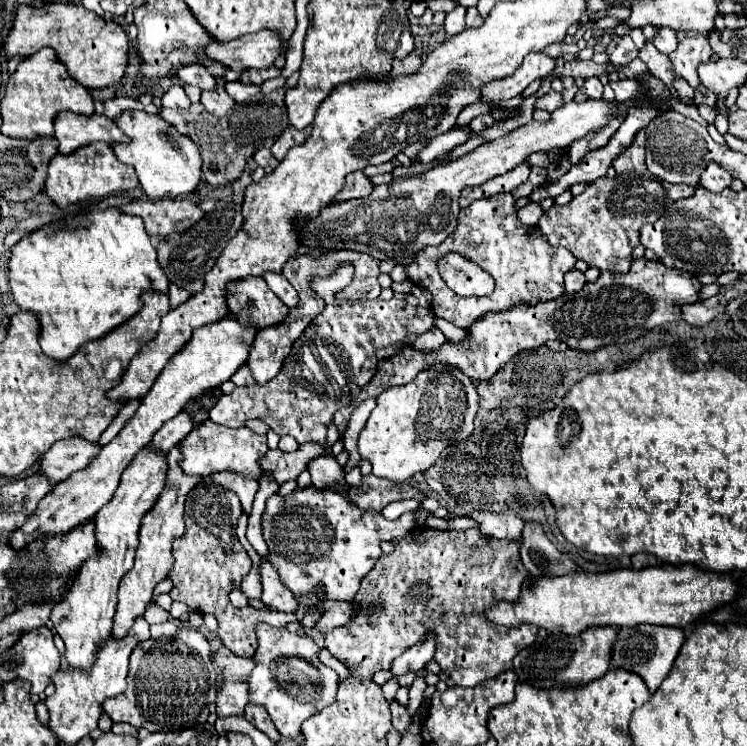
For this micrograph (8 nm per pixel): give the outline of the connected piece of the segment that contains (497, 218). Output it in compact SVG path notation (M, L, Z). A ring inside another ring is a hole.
M511 193L493 195L489 199L473 201L469 207L462 209L458 216L456 230L445 239L439 247L425 247L417 253L413 265L407 265L409 279L427 289L433 295L433 313L441 319L451 321L453 325L467 329L477 319L487 313L507 311L517 303L533 305L539 301L551 301L565 293L563 275L575 267L575 257L563 247L551 247L545 243L537 225L523 225L517 217L515 199ZM445 253L461 253L465 259L479 265L495 279L495 291L487 297L459 297L455 295L437 271L437 263Z

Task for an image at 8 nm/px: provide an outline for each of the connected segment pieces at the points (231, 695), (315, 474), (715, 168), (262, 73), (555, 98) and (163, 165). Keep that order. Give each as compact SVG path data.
M219 647L213 653L213 665L217 673L223 675L223 685L217 691L217 715L243 715L245 705L249 703L249 685L245 679L253 669L253 659L243 659L233 655L227 647Z
M333 455L313 459L309 463L307 471L311 473L311 485L317 489L327 489L327 487L331 487L343 479L343 469L335 461Z
M709 163L699 179L699 185L713 193L723 191L725 187L729 187L729 183L731 183L731 175L719 163Z
M249 69L239 77L245 85L261 85L265 79L269 79L269 69Z
M549 91L547 95L543 95L543 97L539 97L539 99L535 101L535 109L545 109L545 111L553 113L557 107L561 107L561 103L563 103L563 99L561 99L561 93Z
M123 111L123 115L117 119L117 127L131 139L131 143L119 143L113 147L113 151L117 159L135 167L139 183L149 199L173 199L179 195L189 195L197 189L201 181L201 155L199 147L189 141L189 137L177 135L177 129L159 115L145 111Z

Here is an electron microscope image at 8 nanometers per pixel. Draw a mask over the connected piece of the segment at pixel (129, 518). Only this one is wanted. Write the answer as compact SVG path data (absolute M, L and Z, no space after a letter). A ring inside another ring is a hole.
M141 449L127 471L121 475L121 483L113 499L105 507L101 507L95 517L95 535L101 553L81 565L69 595L51 613L53 627L67 647L67 661L75 667L89 667L89 663L93 663L97 657L97 645L103 645L105 639L111 635L119 581L133 567L135 551L139 545L141 519L149 511L149 507L155 505L161 489L165 487L165 471L165 455Z

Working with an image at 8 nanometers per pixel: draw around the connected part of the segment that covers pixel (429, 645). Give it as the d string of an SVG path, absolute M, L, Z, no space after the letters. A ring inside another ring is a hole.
M429 635L429 639L425 639L423 643L417 643L411 649L407 649L403 655L399 655L391 665L391 673L393 677L405 675L409 671L417 673L433 659L433 655L435 655L435 639L433 635Z

